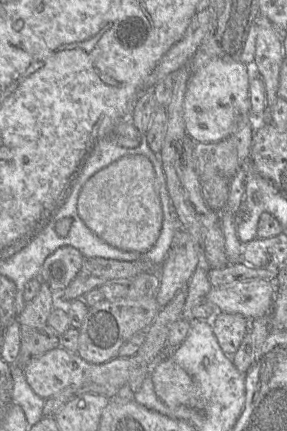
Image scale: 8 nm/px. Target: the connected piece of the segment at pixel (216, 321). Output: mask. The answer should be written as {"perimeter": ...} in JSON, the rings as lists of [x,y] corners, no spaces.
{"perimeter":[[[217,313],[212,319],[212,330],[220,348],[232,360],[245,334],[250,330],[250,320],[241,314]]]}

